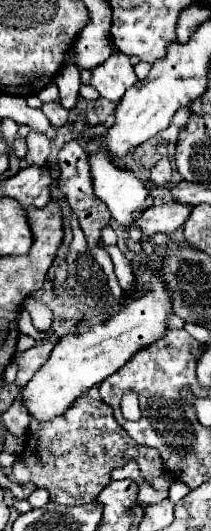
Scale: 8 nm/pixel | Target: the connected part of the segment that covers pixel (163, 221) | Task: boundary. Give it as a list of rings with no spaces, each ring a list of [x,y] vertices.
[[[176,201],[170,203],[162,203],[162,205],[154,205],[148,211],[142,213],[140,221],[138,221],[138,229],[140,229],[140,247],[144,251],[152,249],[152,243],[148,241],[154,233],[172,233],[178,227],[182,227],[182,223],[186,221],[186,217],[190,215],[192,207],[190,205],[180,205]]]

